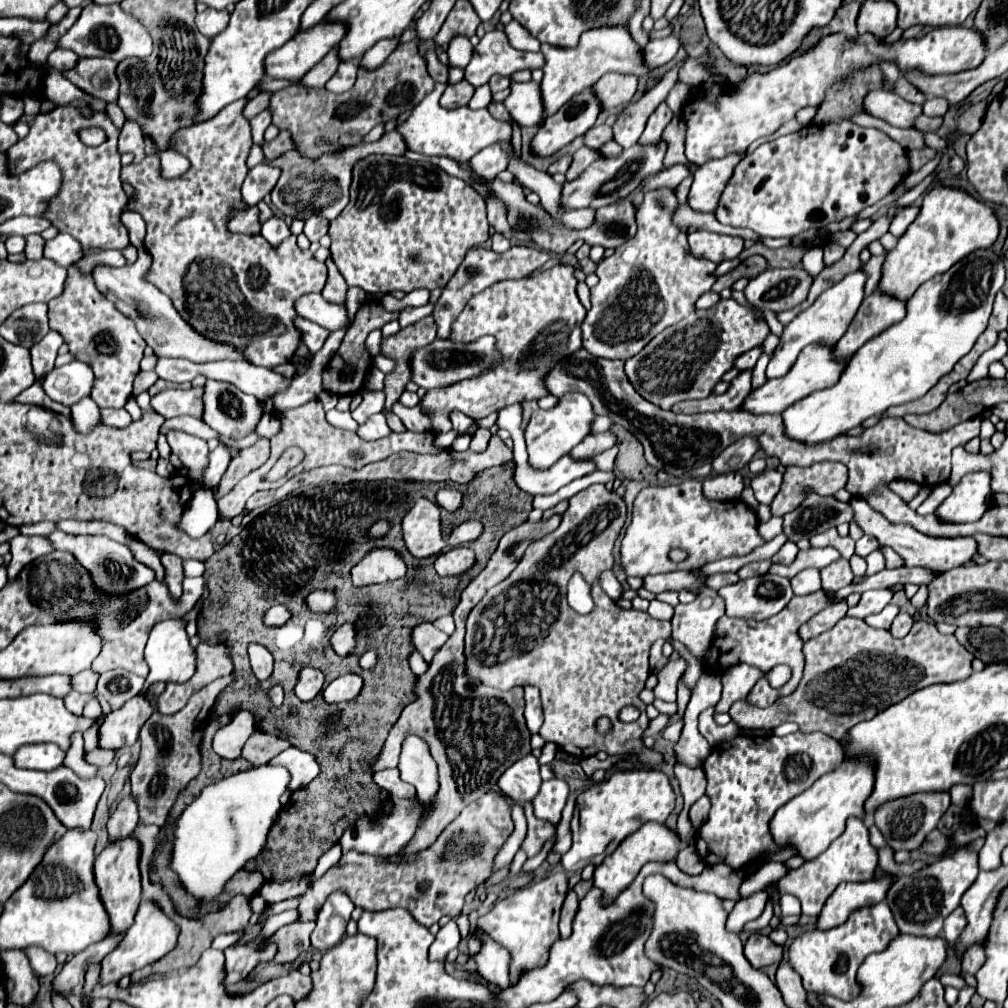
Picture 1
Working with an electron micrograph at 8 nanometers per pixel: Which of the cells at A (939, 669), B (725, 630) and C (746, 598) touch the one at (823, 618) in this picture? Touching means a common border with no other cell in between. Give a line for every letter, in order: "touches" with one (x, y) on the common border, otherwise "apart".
A: touches (826, 630)
B: touches (808, 619)
C: apart

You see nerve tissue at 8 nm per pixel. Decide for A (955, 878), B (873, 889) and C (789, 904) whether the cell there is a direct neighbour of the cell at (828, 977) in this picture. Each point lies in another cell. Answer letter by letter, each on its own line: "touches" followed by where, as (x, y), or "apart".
A: touches (892, 916)
B: touches (848, 916)
C: apart

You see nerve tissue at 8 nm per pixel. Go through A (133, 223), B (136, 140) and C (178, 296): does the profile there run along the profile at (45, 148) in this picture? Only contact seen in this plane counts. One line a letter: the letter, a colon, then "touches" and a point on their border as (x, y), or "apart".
A: touches (125, 226)
B: touches (117, 143)
C: touches (120, 174)

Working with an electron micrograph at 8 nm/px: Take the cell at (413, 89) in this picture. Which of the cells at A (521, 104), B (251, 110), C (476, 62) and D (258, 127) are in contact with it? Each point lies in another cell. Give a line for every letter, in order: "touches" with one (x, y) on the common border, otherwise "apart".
A: apart
B: touches (269, 100)
C: apart
D: touches (270, 115)

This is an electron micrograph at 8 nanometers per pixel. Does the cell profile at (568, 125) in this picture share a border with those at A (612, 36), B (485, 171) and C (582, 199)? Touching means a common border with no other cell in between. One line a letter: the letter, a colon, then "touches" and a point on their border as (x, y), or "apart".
A: touches (565, 103)
B: apart
C: apart

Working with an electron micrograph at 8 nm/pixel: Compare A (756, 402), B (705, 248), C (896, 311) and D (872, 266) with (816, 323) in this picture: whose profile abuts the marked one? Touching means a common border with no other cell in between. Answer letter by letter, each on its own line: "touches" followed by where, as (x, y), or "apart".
A: touches (798, 356)
B: apart
C: touches (849, 323)
D: touches (865, 282)

